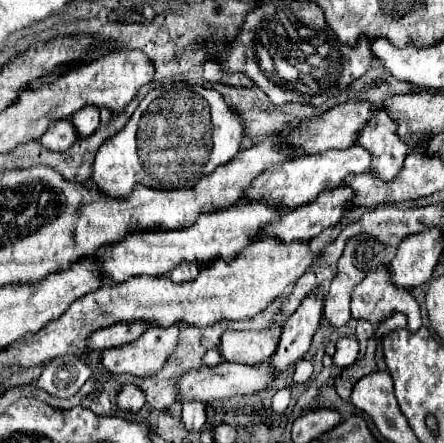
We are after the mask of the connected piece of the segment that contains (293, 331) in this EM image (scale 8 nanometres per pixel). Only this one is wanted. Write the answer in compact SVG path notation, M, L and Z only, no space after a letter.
M320 289L308 293L308 297L300 303L300 307L290 315L282 329L282 337L274 355L266 361L270 369L278 375L286 373L286 369L298 363L306 351L310 349L312 337L318 329L318 319L322 317L322 295Z

